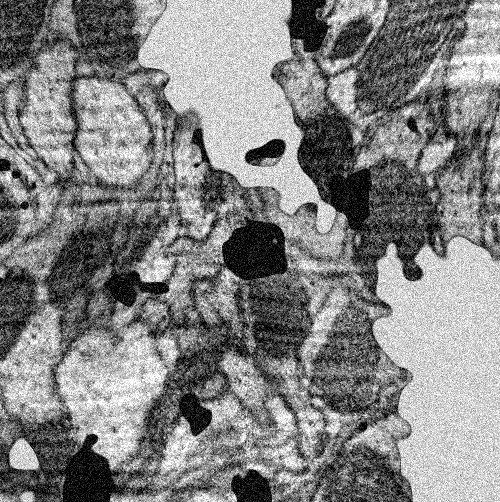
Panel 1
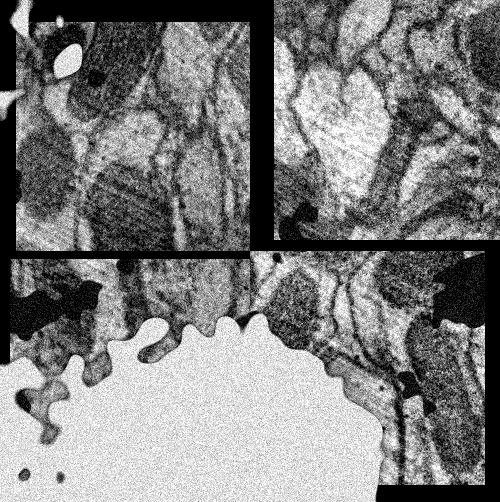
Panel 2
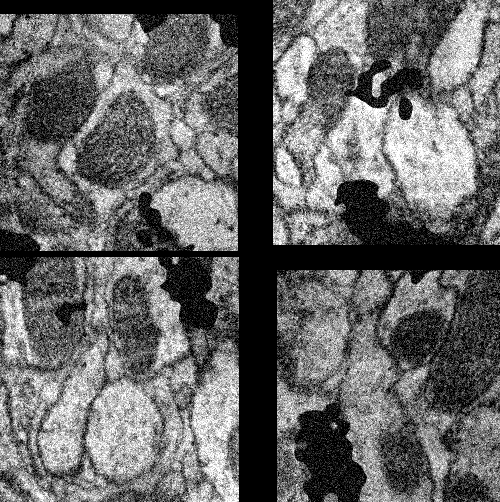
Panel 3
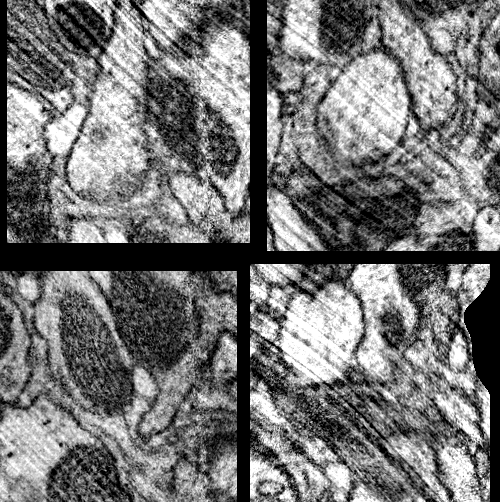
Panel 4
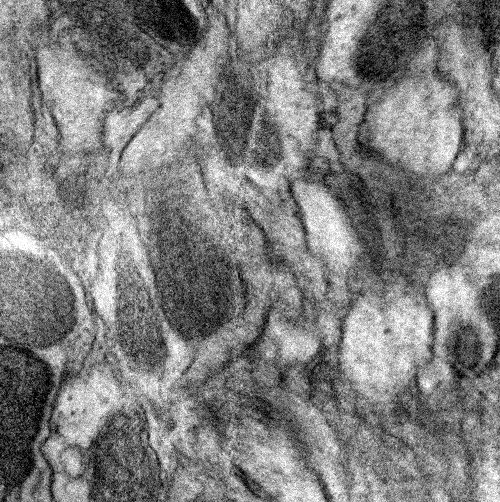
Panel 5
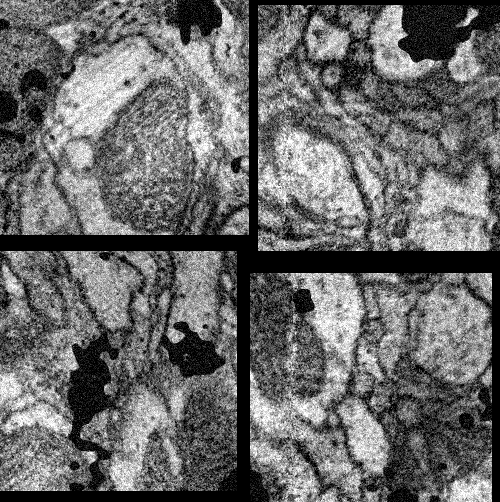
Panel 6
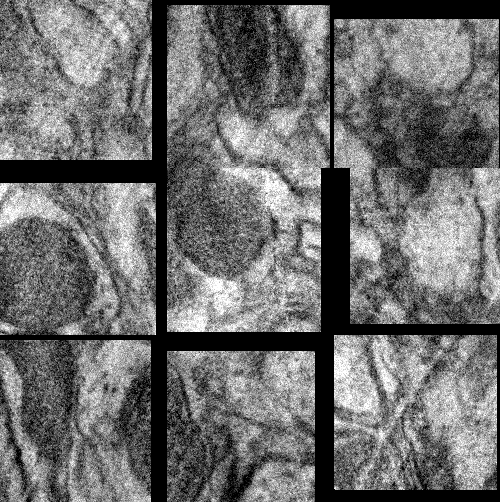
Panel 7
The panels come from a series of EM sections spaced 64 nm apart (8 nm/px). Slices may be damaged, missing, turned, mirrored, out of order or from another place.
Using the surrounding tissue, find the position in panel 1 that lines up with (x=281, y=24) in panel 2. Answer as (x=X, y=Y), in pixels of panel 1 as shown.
(x=67, y=281)

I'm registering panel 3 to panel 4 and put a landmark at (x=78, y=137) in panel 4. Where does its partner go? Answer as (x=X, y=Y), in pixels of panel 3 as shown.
(x=423, y=462)

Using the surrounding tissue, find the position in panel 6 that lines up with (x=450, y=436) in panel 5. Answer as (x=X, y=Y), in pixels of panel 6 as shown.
(x=483, y=133)

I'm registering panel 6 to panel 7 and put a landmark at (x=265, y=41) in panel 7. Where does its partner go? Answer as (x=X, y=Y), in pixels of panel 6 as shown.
(x=286, y=326)

